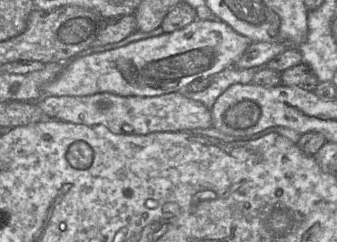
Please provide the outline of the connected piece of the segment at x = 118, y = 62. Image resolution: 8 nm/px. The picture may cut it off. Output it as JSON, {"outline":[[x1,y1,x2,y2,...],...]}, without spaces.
{"outline":[[196,19,186,27,139,40,125,46,73,57,53,81,42,88,43,96,89,96,113,93,120,96,153,97,188,91,189,84,233,66,252,41,223,21]]}

